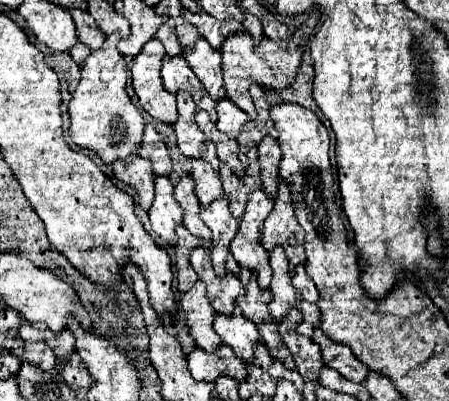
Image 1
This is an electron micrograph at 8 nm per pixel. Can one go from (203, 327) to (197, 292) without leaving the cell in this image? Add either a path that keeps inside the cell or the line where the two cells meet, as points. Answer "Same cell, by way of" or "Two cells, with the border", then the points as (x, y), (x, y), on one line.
Same cell, by way of (201, 310)

